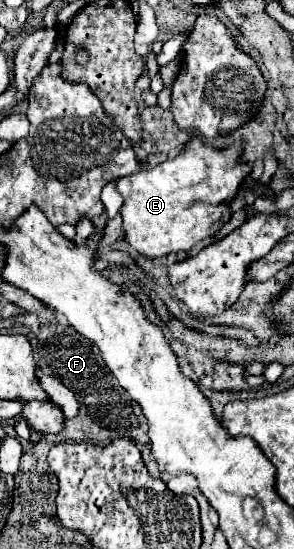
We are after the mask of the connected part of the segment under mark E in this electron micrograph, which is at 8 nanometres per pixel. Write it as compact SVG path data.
M192 135L180 155L176 155L174 159L116 181L116 189L124 197L120 215L124 219L126 241L146 257L164 257L168 253L190 251L200 241L214 237L232 217L230 203L234 201L240 185L250 173L252 167L242 161L242 141L230 145L228 149L214 149L212 145L208 147L200 137Z

